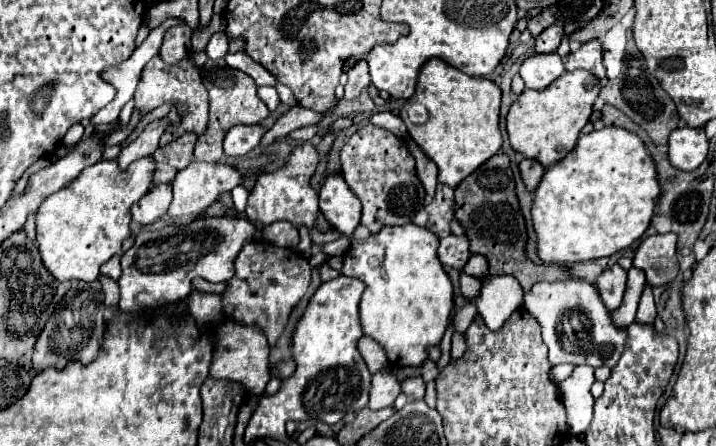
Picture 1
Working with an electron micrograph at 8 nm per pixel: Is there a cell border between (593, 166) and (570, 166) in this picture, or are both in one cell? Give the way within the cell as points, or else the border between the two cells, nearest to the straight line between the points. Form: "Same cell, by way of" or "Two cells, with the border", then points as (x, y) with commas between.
Same cell, by way of (582, 165)

